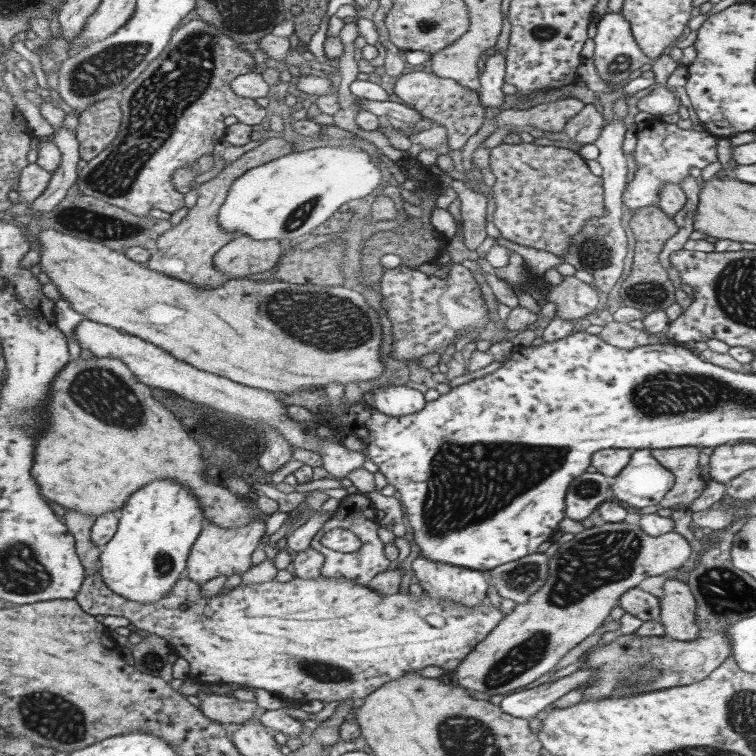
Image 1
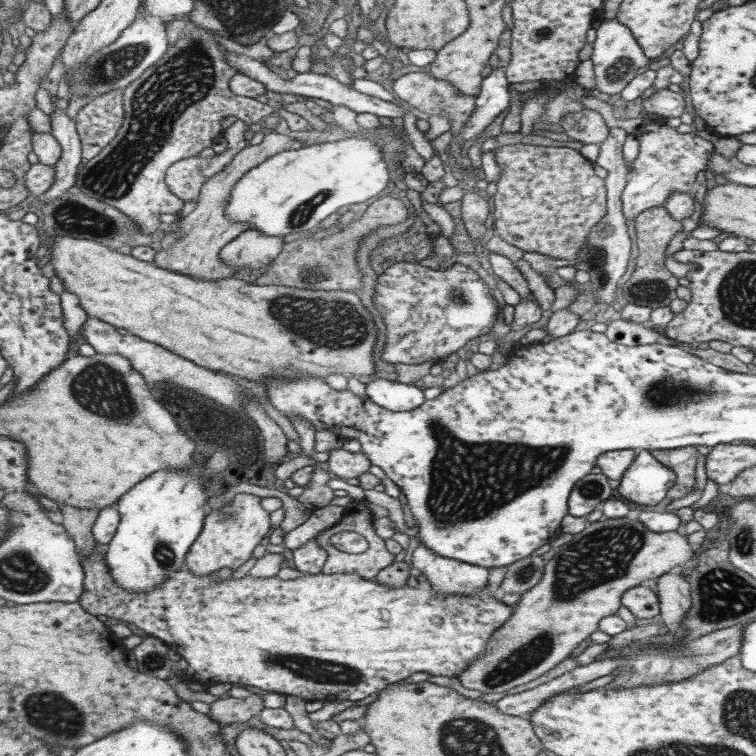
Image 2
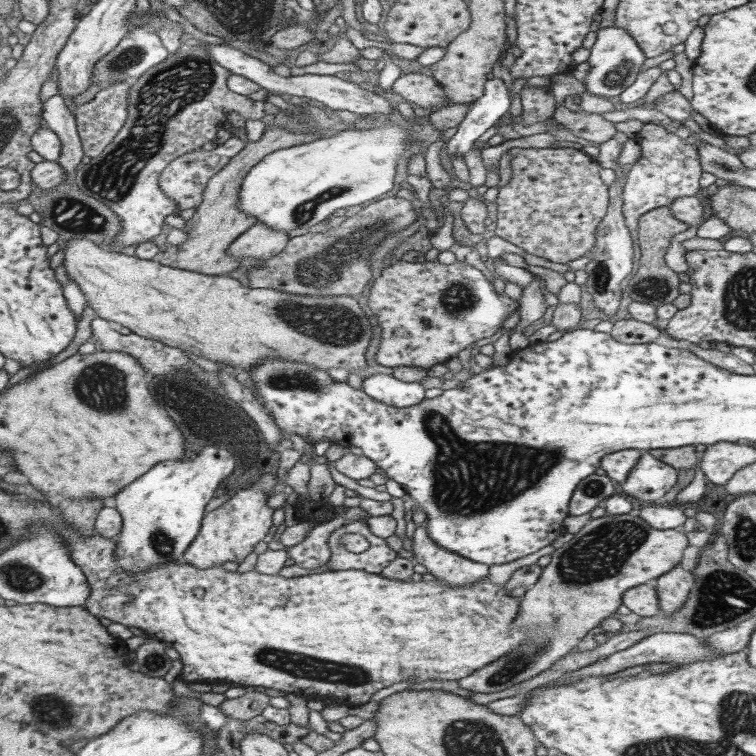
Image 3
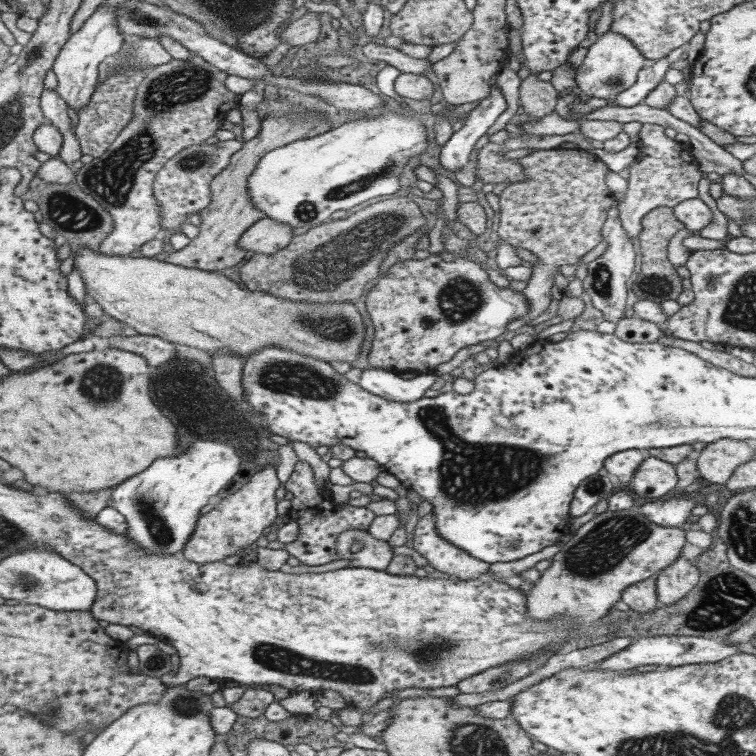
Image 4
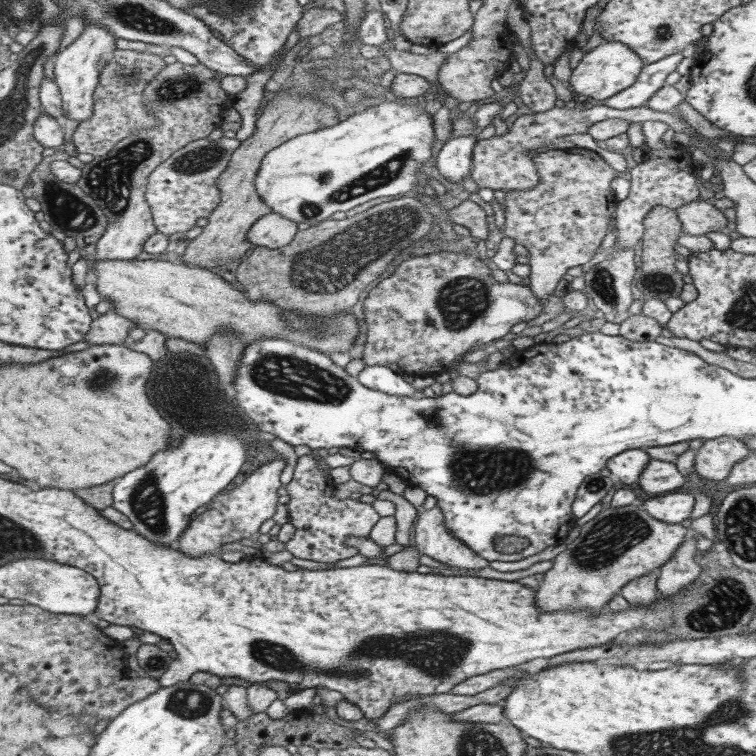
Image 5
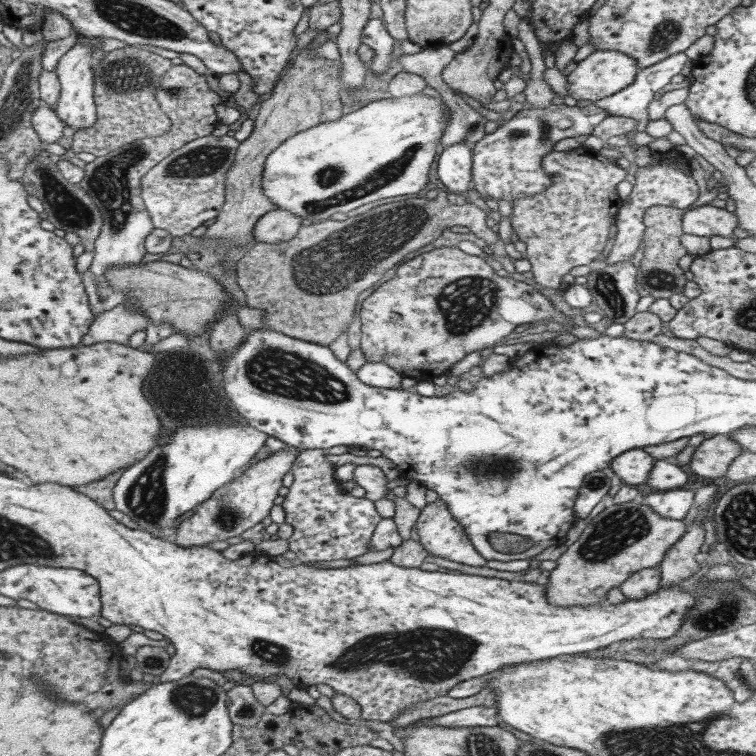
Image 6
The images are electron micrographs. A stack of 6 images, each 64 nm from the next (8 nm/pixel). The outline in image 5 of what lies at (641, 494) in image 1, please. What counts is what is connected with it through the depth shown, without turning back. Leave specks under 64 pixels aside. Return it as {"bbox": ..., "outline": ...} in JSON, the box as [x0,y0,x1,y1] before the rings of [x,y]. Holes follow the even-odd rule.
{"bbox":[637,459,686,497],"outline":[[[650,459],[637,483],[638,488],[640,486],[650,497],[655,497],[680,488],[686,480],[686,477],[678,471],[675,463]]]}

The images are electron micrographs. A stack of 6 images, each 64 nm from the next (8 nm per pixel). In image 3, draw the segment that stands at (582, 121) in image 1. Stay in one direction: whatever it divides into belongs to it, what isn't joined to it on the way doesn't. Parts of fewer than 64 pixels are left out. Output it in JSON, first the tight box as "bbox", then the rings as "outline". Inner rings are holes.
{"bbox":[552,105,617,142],"outline":[[[564,105],[555,107],[552,118],[563,124],[574,136],[592,142],[606,142],[617,132],[614,123],[606,120],[601,114],[586,111],[575,112]]]}

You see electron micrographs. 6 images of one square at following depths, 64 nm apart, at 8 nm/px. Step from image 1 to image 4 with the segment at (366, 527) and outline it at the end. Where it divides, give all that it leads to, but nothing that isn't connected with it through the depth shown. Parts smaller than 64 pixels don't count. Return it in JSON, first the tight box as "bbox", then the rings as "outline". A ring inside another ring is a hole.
{"bbox":[336,529,394,569],"outline":[[[368,529],[346,530],[336,540],[338,559],[351,559],[348,567],[385,569],[394,557],[392,548],[387,542],[376,540]],[[354,542],[362,542],[362,549],[352,553],[350,547]]]}

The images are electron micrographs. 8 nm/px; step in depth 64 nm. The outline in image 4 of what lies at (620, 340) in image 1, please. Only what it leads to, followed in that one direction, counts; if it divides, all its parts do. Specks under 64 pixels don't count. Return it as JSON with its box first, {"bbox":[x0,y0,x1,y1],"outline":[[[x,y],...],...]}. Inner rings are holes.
{"bbox":[614,317,664,344],"outline":[[[625,317],[617,323],[614,335],[632,344],[654,343],[664,336],[664,328],[642,318]]]}

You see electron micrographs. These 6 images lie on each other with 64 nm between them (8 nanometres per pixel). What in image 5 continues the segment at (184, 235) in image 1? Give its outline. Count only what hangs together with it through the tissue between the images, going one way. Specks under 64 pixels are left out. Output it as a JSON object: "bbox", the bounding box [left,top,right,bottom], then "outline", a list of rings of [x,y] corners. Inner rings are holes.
{"bbox":[177,92,339,268],"outline":[[[296,92],[272,95],[272,100],[266,104],[261,116],[256,121],[256,129],[248,139],[242,141],[234,151],[230,164],[218,176],[216,185],[220,189],[220,204],[208,216],[208,224],[202,233],[190,240],[185,253],[178,256],[177,262],[184,262],[188,266],[202,268],[224,266],[245,256],[245,252],[253,248],[252,243],[246,239],[253,224],[264,215],[270,214],[270,207],[262,201],[256,191],[254,178],[258,174],[262,159],[268,152],[284,144],[284,142],[302,133],[310,133],[339,123],[338,110],[311,98],[305,99]]]}

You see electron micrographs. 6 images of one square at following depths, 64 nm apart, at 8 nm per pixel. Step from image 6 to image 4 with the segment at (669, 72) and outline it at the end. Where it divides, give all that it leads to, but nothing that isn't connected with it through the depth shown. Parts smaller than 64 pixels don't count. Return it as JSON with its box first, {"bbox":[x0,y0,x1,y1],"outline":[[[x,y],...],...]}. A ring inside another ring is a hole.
{"bbox":[614,46,686,107],"outline":[[[680,46],[666,55],[664,58],[658,59],[656,63],[647,64],[637,76],[637,81],[624,92],[620,92],[614,98],[614,104],[622,107],[636,106],[654,92],[654,88],[662,82],[664,75],[670,70],[670,64],[680,60],[682,53],[686,51],[685,46]]]}

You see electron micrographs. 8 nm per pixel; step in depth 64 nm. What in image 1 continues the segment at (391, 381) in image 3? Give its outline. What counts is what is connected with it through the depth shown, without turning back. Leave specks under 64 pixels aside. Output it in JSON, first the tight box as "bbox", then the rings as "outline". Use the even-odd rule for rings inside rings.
{"bbox":[373,385,427,416],"outline":[[[382,385],[374,388],[373,391],[373,406],[390,416],[418,412],[427,403],[422,392],[405,385]]]}

